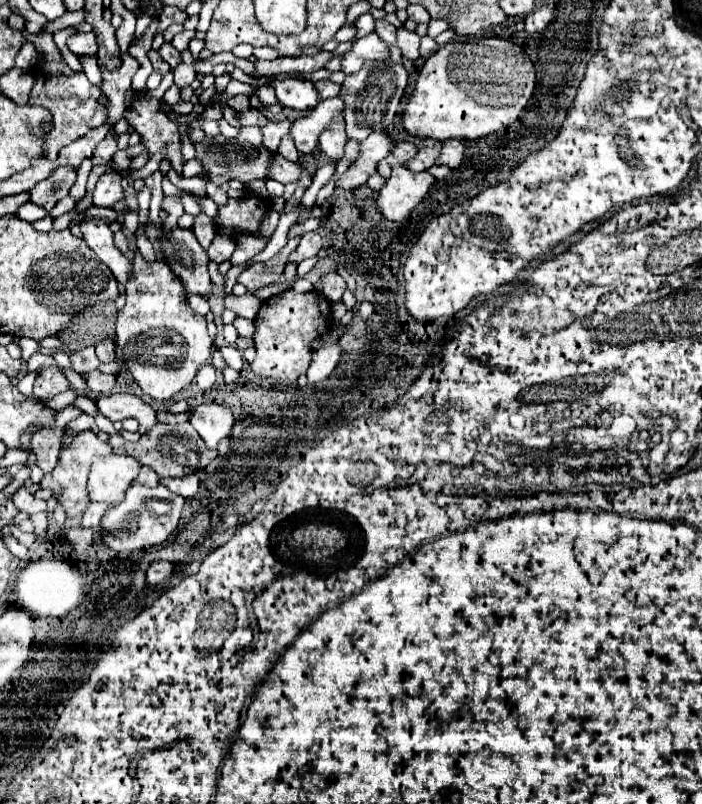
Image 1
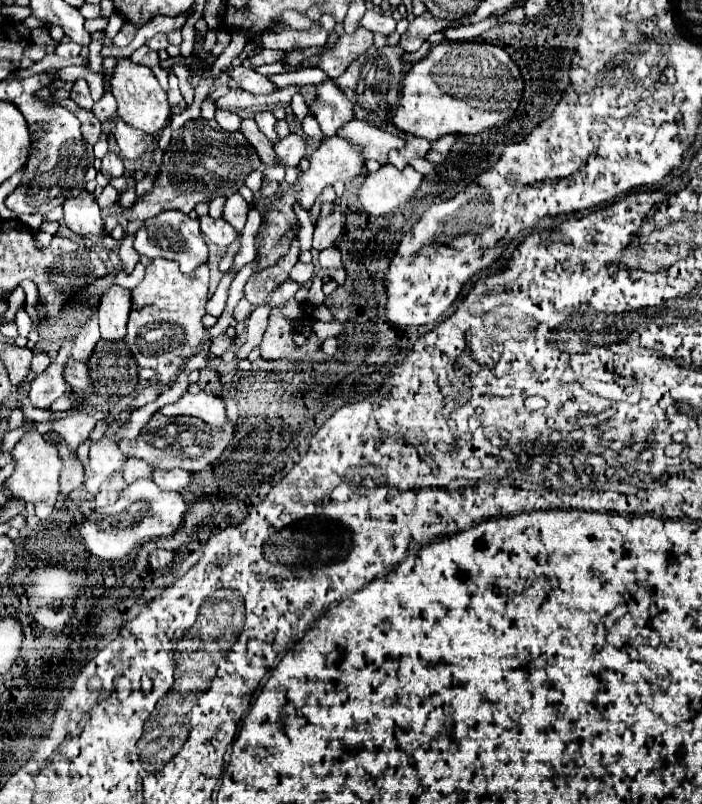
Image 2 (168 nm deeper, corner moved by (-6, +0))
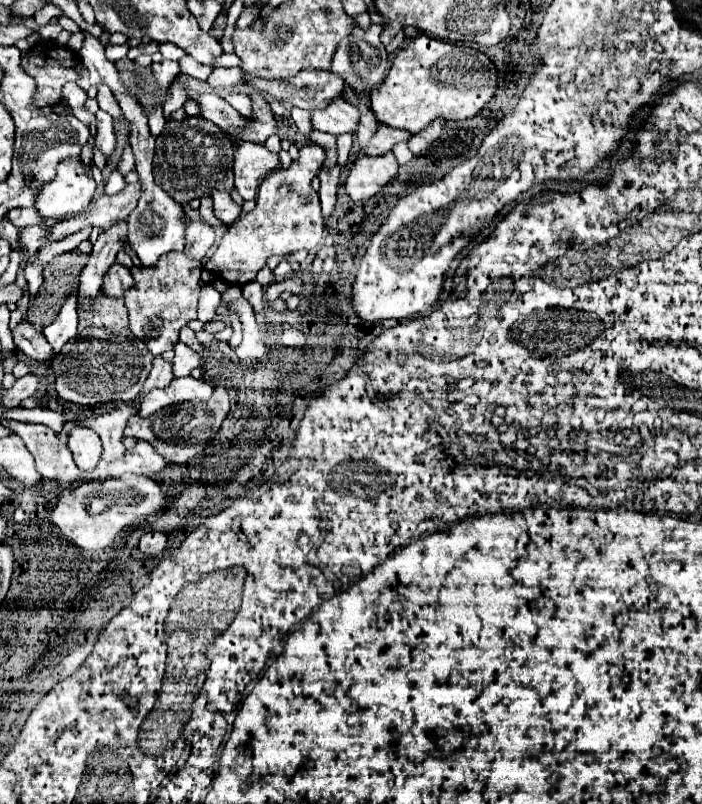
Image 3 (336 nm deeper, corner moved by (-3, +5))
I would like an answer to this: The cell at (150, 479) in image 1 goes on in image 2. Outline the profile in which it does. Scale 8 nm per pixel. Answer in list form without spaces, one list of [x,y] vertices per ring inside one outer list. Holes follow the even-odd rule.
[[[129,457],[125,465],[127,467],[123,471],[123,477],[127,483],[133,483],[137,479],[151,479],[151,467],[145,461],[141,461],[137,457]]]

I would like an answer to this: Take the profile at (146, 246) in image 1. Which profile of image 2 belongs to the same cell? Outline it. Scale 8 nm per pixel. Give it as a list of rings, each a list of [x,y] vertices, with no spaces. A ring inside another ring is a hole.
[[[207,119],[187,121],[173,133],[171,147],[163,157],[157,185],[141,199],[137,199],[133,211],[127,215],[129,221],[149,219],[163,209],[179,209],[189,213],[197,203],[211,201],[215,197],[229,197],[243,185],[243,179],[261,165],[257,151],[247,143],[241,131],[231,133],[211,125]]]

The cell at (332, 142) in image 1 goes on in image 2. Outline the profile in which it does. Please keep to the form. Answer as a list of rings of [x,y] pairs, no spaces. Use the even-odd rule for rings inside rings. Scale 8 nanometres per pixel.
[[[325,81],[321,85],[305,85],[305,87],[289,87],[289,89],[281,89],[273,95],[267,95],[267,103],[273,105],[289,105],[291,95],[293,93],[301,93],[309,105],[309,109],[313,111],[313,115],[317,117],[323,137],[335,137],[337,131],[349,123],[349,119],[353,119],[353,105],[349,103],[349,99],[345,99],[345,95],[337,89],[337,85],[333,81]]]

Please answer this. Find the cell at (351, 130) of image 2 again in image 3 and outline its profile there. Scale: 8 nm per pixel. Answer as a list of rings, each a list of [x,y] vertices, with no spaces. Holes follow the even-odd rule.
[[[334,98],[334,102],[330,102],[330,106],[326,106],[326,110],[310,112],[312,128],[334,134],[334,136],[344,134],[344,132],[348,132],[348,134],[356,132],[358,118],[360,118],[360,112],[342,98]]]

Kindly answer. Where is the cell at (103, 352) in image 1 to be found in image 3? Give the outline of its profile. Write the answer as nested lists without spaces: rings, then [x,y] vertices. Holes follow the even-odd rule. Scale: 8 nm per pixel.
[[[114,262],[110,266],[110,270],[106,272],[104,276],[104,284],[102,284],[102,290],[108,294],[108,296],[124,296],[124,292],[134,284],[132,276],[130,276],[130,270],[118,262]]]

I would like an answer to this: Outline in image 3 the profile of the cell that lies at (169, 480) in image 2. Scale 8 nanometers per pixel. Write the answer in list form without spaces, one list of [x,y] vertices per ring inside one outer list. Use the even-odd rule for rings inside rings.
[[[138,440],[132,450],[126,450],[120,460],[110,462],[110,476],[120,476],[126,472],[132,474],[142,474],[142,476],[154,476],[160,470],[166,468],[166,462],[156,450],[146,442]]]

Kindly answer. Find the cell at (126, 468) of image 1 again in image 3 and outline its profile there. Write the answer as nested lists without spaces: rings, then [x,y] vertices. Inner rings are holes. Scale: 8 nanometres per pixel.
[[[72,428],[68,434],[68,448],[74,456],[74,462],[80,470],[92,472],[98,464],[98,458],[102,454],[102,442],[100,436],[90,428]]]

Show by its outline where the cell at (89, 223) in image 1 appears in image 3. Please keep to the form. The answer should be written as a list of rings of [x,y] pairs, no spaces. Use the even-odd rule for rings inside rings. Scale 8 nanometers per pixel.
[[[66,158],[66,162],[58,164],[54,180],[46,182],[42,190],[38,190],[38,198],[34,208],[44,218],[62,220],[82,212],[90,206],[96,190],[96,182],[78,158]]]

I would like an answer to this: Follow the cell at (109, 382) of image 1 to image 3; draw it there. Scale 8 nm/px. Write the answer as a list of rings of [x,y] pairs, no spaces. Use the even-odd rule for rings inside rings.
[[[26,320],[18,322],[12,328],[12,338],[14,338],[16,350],[26,354],[28,358],[32,358],[36,362],[44,362],[44,360],[50,358],[50,344],[48,344],[48,340],[44,338],[44,334],[40,330],[36,330]]]

